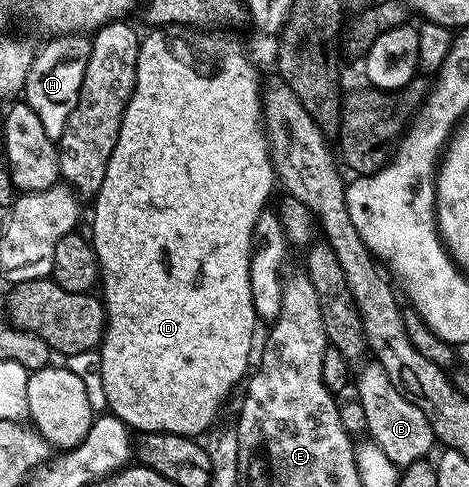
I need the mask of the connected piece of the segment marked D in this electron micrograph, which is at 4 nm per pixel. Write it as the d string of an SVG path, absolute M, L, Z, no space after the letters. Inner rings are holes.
M153 29L148 32L150 35L140 40L137 48L137 72L135 73L135 85L133 86L133 95L129 99L127 109L123 113L123 121L119 125L119 137L115 141L115 149L111 153L111 161L107 161L107 173L103 177L103 185L97 190L93 203L93 235L91 242L97 261L101 265L101 277L99 280L100 290L105 290L103 302L105 305L105 314L107 316L107 326L105 337L101 340L99 352L102 357L102 377L103 393L108 410L112 414L124 421L126 426L134 432L149 431L159 435L187 435L190 437L201 437L201 434L208 429L213 418L217 415L217 410L221 407L221 402L225 399L225 394L236 385L237 382L246 378L249 367L249 354L253 351L253 334L257 331L259 320L255 313L255 305L251 301L251 273L249 272L249 255L253 252L253 226L255 221L259 221L259 213L266 210L269 194L275 187L275 172L273 169L273 158L269 155L269 137L265 130L263 122L263 86L257 80L257 71L253 68L253 63L247 56L241 52L241 43L233 36L233 33L201 33L197 40L194 41L193 47L169 47L170 32L165 29ZM197 55L205 63L197 63Z

